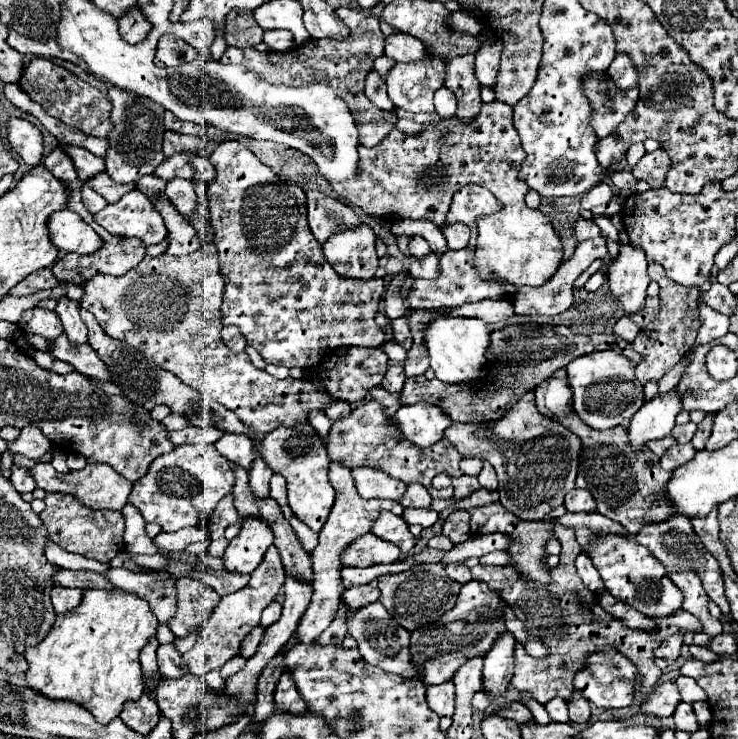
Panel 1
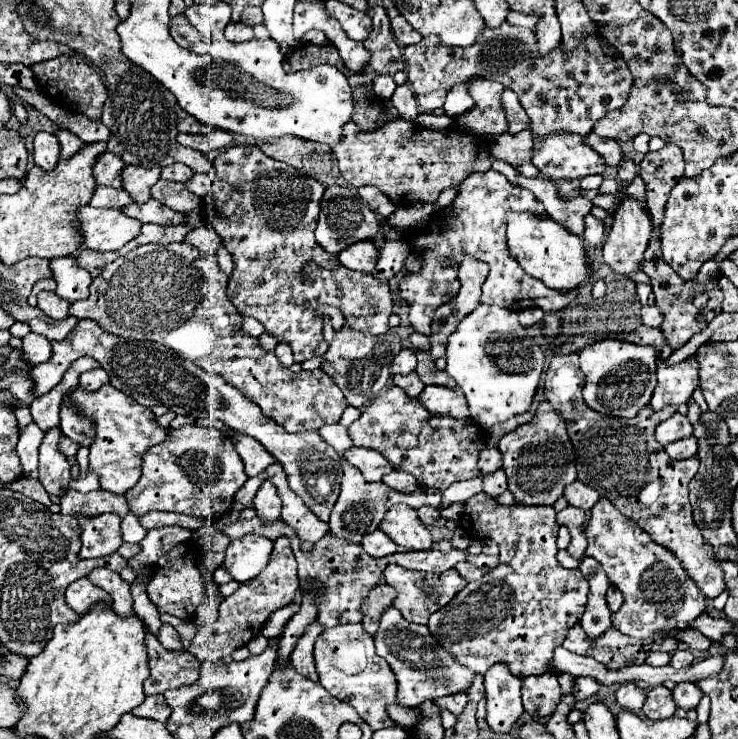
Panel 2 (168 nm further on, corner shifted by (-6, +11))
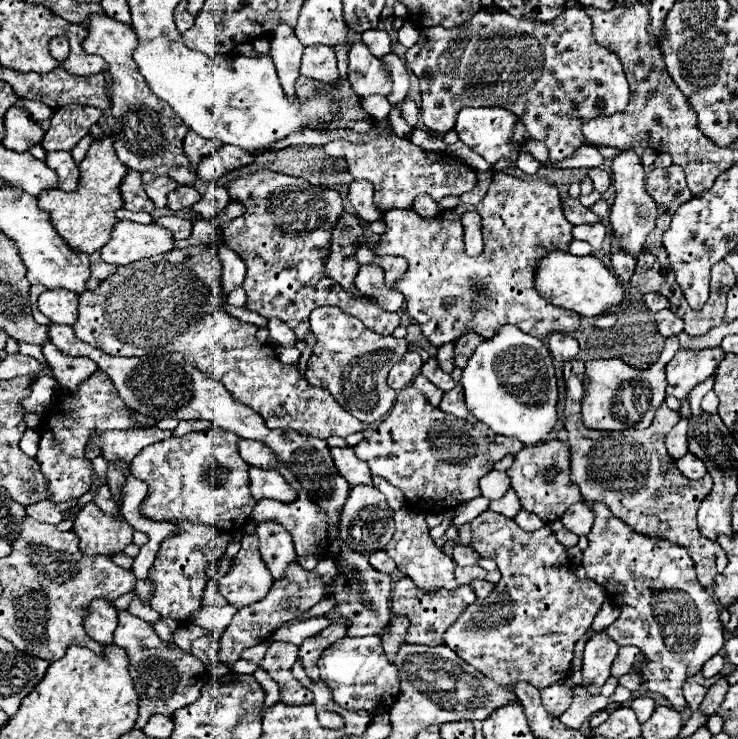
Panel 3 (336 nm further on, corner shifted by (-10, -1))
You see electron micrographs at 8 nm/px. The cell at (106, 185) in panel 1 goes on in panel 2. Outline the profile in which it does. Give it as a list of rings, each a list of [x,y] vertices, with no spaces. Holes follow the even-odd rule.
[[[125,166],[121,178],[123,188],[131,194],[137,202],[147,202],[151,198],[151,188],[159,180],[159,166],[145,168],[145,166]]]

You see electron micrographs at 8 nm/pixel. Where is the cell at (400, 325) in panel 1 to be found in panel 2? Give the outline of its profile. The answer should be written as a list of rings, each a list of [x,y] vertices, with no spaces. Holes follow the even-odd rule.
[[[489,170],[465,178],[459,184],[459,196],[449,206],[435,210],[435,214],[439,216],[431,216],[431,222],[427,222],[423,228],[397,228],[411,238],[411,252],[421,260],[421,270],[407,274],[399,286],[400,297],[409,305],[409,322],[417,332],[429,334],[435,308],[439,308],[439,304],[447,304],[447,300],[453,300],[457,296],[461,288],[457,278],[457,266],[465,254],[481,258],[491,268],[487,282],[483,284],[483,304],[497,304],[515,312],[527,308],[557,312],[575,302],[575,290],[551,290],[543,282],[527,276],[515,262],[515,258],[511,258],[505,238],[507,212],[529,212],[539,218],[549,218],[547,212],[543,212],[543,204],[539,204],[533,192],[513,186],[503,174]]]

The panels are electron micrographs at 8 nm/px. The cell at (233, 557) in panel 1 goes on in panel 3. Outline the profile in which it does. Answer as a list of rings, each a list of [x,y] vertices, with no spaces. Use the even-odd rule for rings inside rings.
[[[243,534],[241,550],[233,558],[229,572],[217,582],[221,594],[235,608],[243,608],[267,596],[273,576],[259,556],[255,534]]]

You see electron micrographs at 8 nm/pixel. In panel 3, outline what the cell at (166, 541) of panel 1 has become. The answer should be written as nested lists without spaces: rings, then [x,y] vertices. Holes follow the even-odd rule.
[[[137,580],[137,586],[135,586],[135,594],[137,598],[143,602],[143,604],[149,604],[151,602],[151,596],[155,592],[155,584],[151,580]]]

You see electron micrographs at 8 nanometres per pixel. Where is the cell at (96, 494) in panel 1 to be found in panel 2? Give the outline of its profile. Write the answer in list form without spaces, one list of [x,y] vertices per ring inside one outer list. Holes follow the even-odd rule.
[[[67,490],[67,494],[61,496],[61,514],[91,518],[91,516],[101,516],[107,512],[113,512],[125,518],[129,512],[125,496],[117,496],[107,490],[95,490],[89,494]]]

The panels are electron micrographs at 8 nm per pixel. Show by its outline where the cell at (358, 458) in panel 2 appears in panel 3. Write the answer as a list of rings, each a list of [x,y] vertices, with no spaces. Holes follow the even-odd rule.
[[[331,448],[331,456],[335,460],[335,466],[343,478],[349,480],[349,484],[373,484],[373,474],[369,470],[369,464],[365,460],[359,460],[353,452],[353,448]]]

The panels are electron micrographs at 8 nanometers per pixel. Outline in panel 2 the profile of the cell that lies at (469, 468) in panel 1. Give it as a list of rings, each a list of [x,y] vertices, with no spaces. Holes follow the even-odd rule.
[[[485,448],[479,456],[479,470],[483,476],[501,468],[501,452],[497,448]]]

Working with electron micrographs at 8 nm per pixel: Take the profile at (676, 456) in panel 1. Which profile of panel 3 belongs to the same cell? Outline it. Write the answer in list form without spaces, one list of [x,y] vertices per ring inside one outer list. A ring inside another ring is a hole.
[[[687,452],[683,458],[677,460],[677,468],[687,476],[687,478],[703,478],[705,476],[705,464],[691,452]]]

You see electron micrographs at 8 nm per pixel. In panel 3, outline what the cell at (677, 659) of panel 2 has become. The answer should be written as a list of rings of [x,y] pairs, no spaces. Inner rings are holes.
[[[687,678],[685,680],[685,684],[683,684],[683,696],[685,696],[685,700],[687,700],[687,704],[689,704],[691,710],[697,710],[699,708],[701,700],[705,698],[705,694],[707,694],[707,688],[705,686],[697,684],[693,678]]]

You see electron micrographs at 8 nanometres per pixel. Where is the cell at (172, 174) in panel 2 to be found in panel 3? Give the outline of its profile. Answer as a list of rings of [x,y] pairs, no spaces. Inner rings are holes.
[[[179,186],[167,194],[167,208],[185,210],[191,208],[199,200],[199,192],[195,186]]]

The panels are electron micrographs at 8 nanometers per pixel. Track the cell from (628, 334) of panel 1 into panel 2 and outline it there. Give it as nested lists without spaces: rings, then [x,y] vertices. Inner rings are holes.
[[[643,306],[641,310],[641,320],[645,326],[661,326],[663,324],[663,312],[657,306]]]

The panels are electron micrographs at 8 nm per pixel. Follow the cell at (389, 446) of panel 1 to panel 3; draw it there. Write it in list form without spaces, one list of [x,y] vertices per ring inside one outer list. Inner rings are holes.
[[[411,386],[397,394],[397,402],[381,424],[365,440],[353,446],[355,454],[369,462],[375,476],[403,490],[409,506],[433,514],[453,510],[481,496],[479,480],[493,470],[497,460],[509,452],[517,454],[521,448],[523,444],[519,440],[499,436],[485,424],[469,424],[457,416],[447,416]]]

